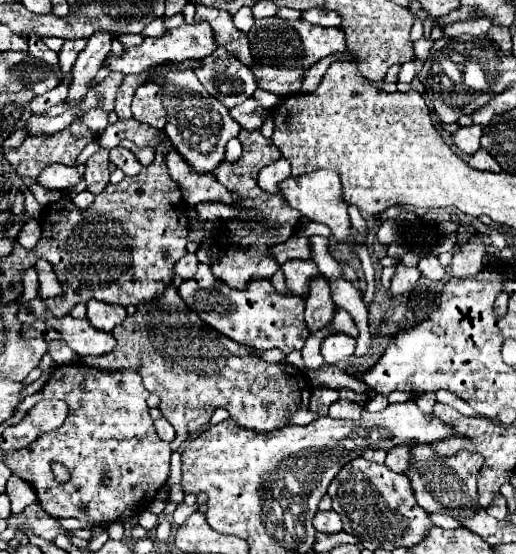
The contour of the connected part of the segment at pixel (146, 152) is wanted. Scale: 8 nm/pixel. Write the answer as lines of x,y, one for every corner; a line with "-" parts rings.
122,140
122,142
120,142
120,147
127,148
131,152
133,152
136,158
144,167
149,166
154,160
155,150
153,148
138,148
130,140

